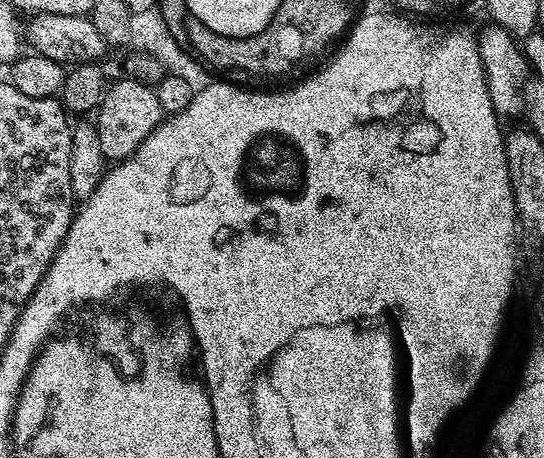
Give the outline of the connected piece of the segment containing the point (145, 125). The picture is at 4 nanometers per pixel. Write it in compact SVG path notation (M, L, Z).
M122 77L113 82L103 93L93 122L101 137L101 153L108 161L122 161L135 154L135 151L157 129L165 118L161 101L157 101L155 87L130 77Z

